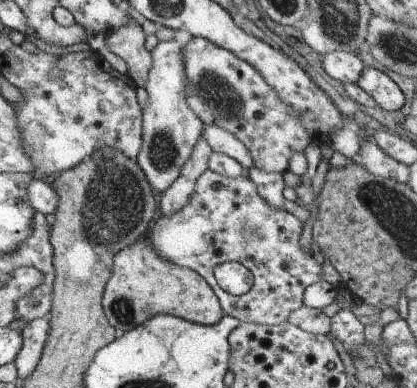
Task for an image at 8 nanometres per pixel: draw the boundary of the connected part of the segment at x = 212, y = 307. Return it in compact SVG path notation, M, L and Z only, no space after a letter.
M146 236L115 253L111 277L102 295L102 306L117 338L153 315L175 315L203 325L215 325L223 317L219 298L207 281L196 271L159 257Z

